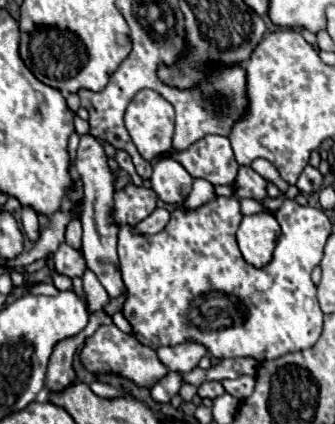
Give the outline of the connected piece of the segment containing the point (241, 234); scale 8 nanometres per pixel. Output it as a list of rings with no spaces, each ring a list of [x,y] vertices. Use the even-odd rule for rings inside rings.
[[[256,213],[242,219],[236,239],[238,247],[252,267],[266,267],[272,261],[280,225],[270,213]]]

